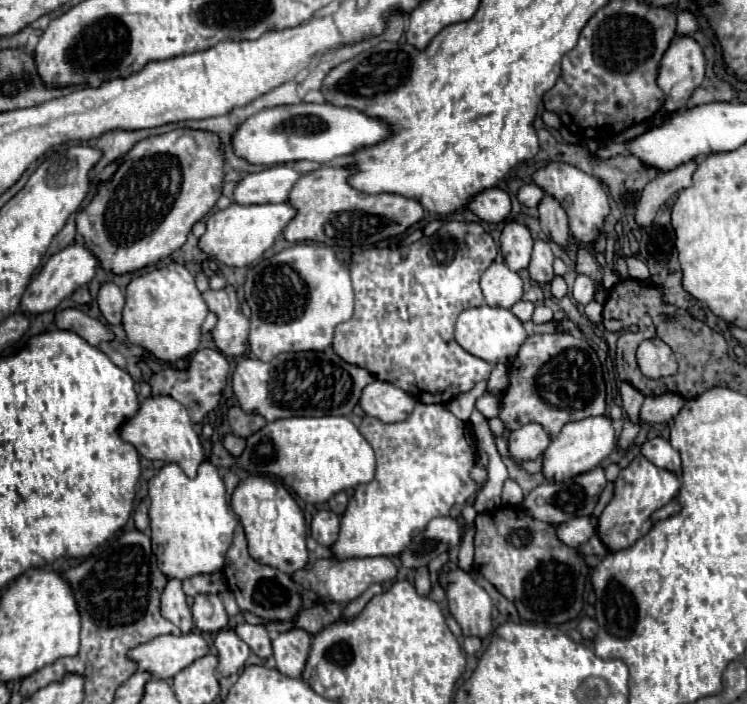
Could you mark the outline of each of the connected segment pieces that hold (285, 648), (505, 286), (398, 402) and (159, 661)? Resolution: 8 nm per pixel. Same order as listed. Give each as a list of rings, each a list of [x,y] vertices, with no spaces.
[[[299,628],[279,634],[273,640],[275,668],[281,670],[281,674],[285,674],[289,678],[299,678],[305,668],[309,644],[311,644],[311,636]]]
[[[493,262],[481,276],[481,290],[487,306],[511,308],[523,298],[523,280],[505,262]]]
[[[375,380],[365,386],[359,406],[365,414],[379,418],[381,422],[401,422],[411,414],[415,398],[389,382]]]
[[[189,632],[183,636],[157,636],[131,648],[127,658],[137,664],[139,672],[149,672],[155,678],[171,678],[207,652],[203,636]]]

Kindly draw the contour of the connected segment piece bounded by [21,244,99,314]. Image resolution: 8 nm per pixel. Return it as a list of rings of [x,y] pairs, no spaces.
[[[71,244],[67,248],[63,248],[61,252],[53,254],[45,266],[41,268],[41,272],[31,280],[31,284],[27,286],[23,300],[21,300],[21,308],[29,314],[41,314],[41,312],[49,312],[55,310],[59,306],[61,300],[65,300],[67,296],[71,296],[79,286],[89,284],[99,268],[99,260],[97,256],[83,244]]]

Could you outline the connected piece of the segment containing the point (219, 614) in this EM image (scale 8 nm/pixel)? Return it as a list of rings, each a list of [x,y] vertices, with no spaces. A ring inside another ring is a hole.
[[[199,594],[191,606],[195,628],[201,632],[219,632],[227,626],[227,612],[219,594]]]

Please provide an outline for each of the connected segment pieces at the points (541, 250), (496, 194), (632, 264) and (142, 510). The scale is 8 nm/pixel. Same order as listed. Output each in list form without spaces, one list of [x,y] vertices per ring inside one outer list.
[[[535,240],[533,246],[533,254],[531,254],[531,264],[529,264],[529,274],[531,280],[535,280],[537,284],[545,284],[553,280],[553,250],[549,246],[547,240]]]
[[[489,188],[489,190],[483,190],[481,194],[477,194],[469,202],[469,210],[473,210],[485,222],[499,224],[499,222],[509,220],[511,198],[501,188]]]
[[[623,257],[623,259],[627,263],[627,267],[630,273],[630,276],[632,278],[643,281],[650,277],[649,269],[647,268],[647,265],[642,262],[641,260],[635,258],[635,257]]]
[[[143,500],[137,504],[137,508],[135,508],[135,526],[139,528],[139,530],[145,530],[147,526],[149,526],[149,516],[147,516],[147,504],[143,504]]]

